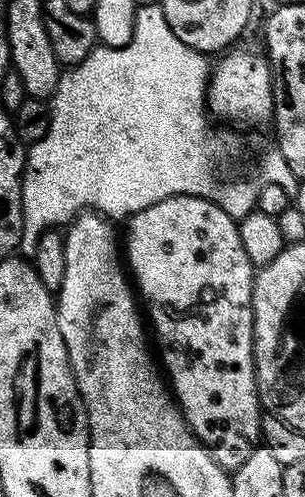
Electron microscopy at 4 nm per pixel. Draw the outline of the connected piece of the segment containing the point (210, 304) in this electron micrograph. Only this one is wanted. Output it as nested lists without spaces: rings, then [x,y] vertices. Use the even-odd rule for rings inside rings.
[[[171,195],[131,215],[126,226],[128,240],[122,243],[126,267],[139,298],[148,302],[146,319],[151,334],[156,334],[159,362],[176,406],[184,414],[189,431],[208,448],[217,465],[229,473],[236,471],[257,446],[262,414],[252,356],[254,268],[246,249],[242,249],[237,220],[201,195]]]

